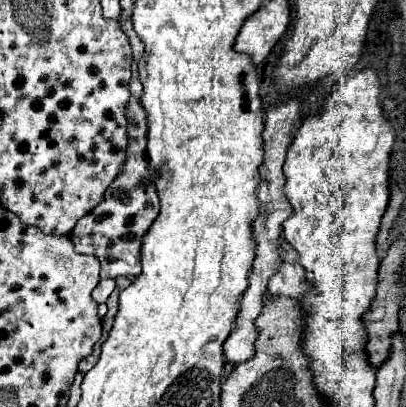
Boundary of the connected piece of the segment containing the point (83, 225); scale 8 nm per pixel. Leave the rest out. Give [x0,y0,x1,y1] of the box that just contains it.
[73,96,159,278]

